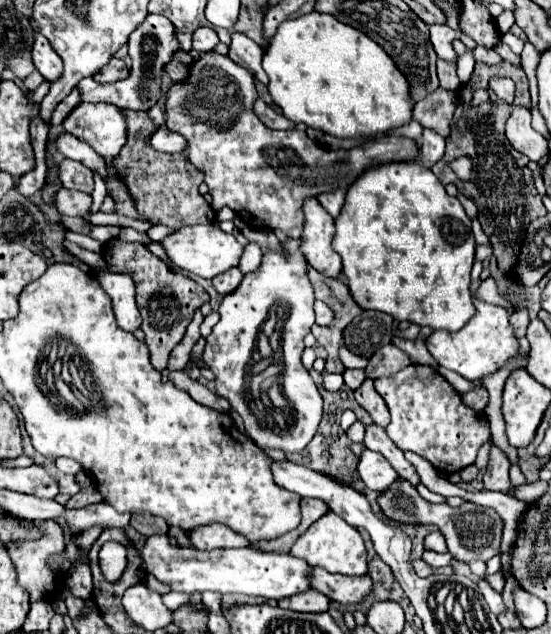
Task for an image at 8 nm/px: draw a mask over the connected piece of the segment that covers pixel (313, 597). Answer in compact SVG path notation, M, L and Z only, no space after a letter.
M310 588L302 594L294 594L294 598L278 600L278 606L288 608L288 610L296 610L296 612L326 612L328 602L330 600L326 598L326 594Z

